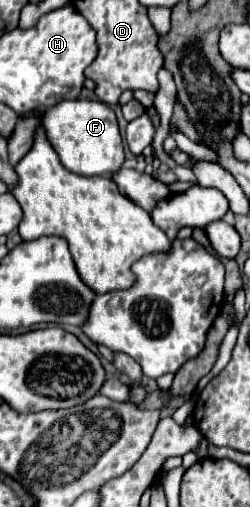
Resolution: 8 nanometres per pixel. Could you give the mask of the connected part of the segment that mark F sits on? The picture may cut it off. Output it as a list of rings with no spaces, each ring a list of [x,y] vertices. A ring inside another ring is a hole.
[[[61,100],[43,116],[47,140],[57,152],[61,164],[79,176],[111,176],[125,162],[125,148],[115,112],[101,100]]]

